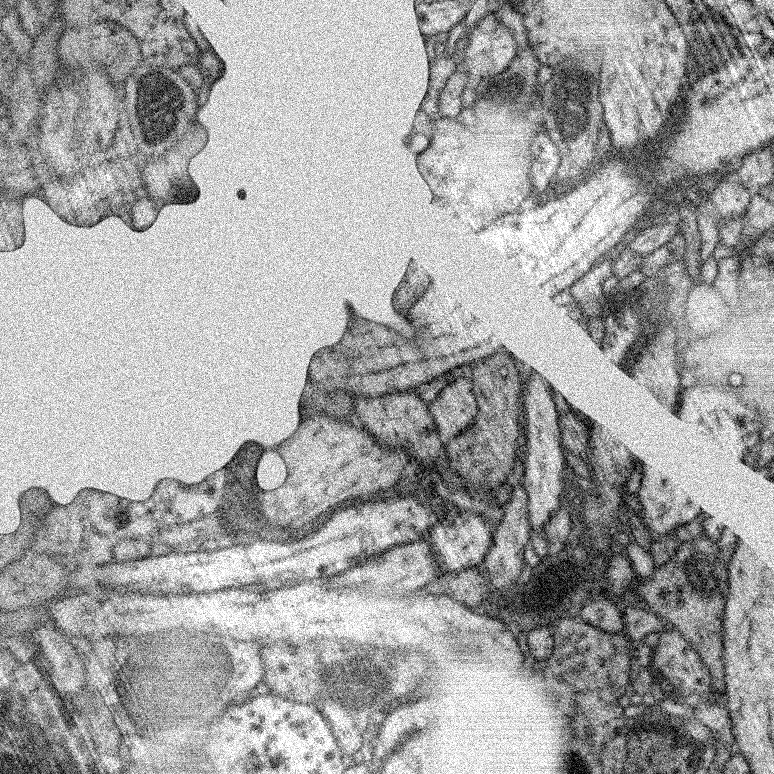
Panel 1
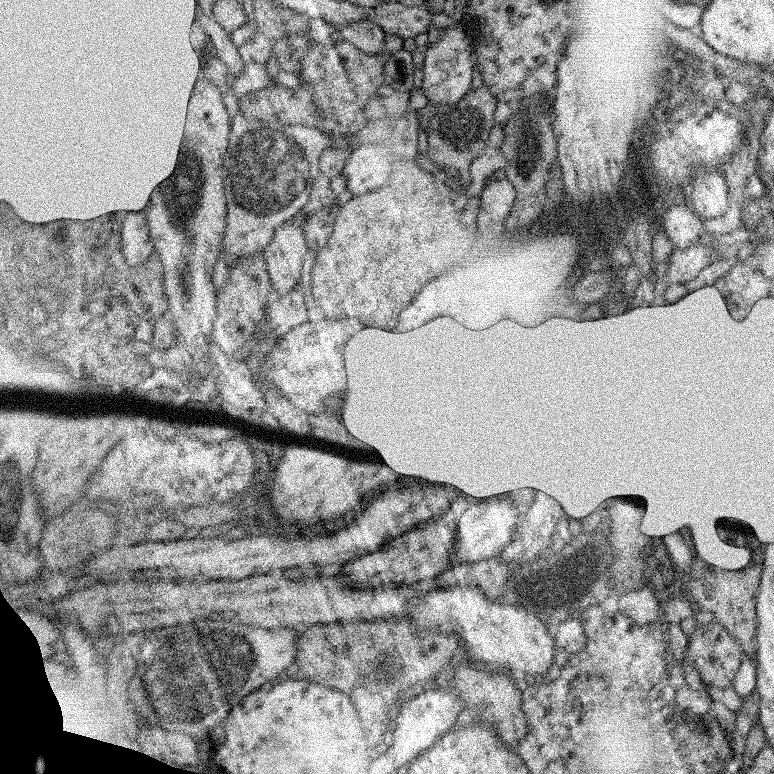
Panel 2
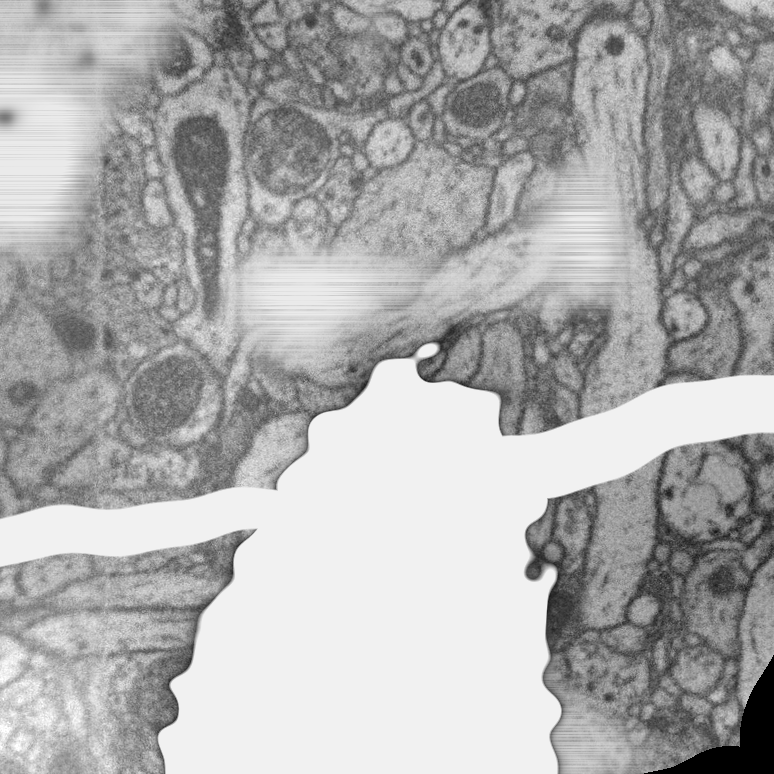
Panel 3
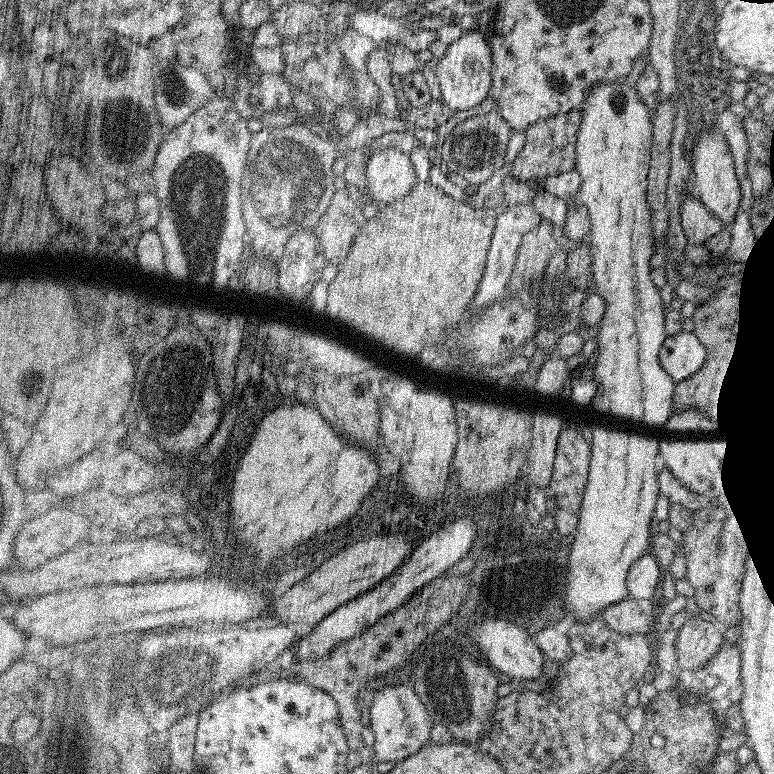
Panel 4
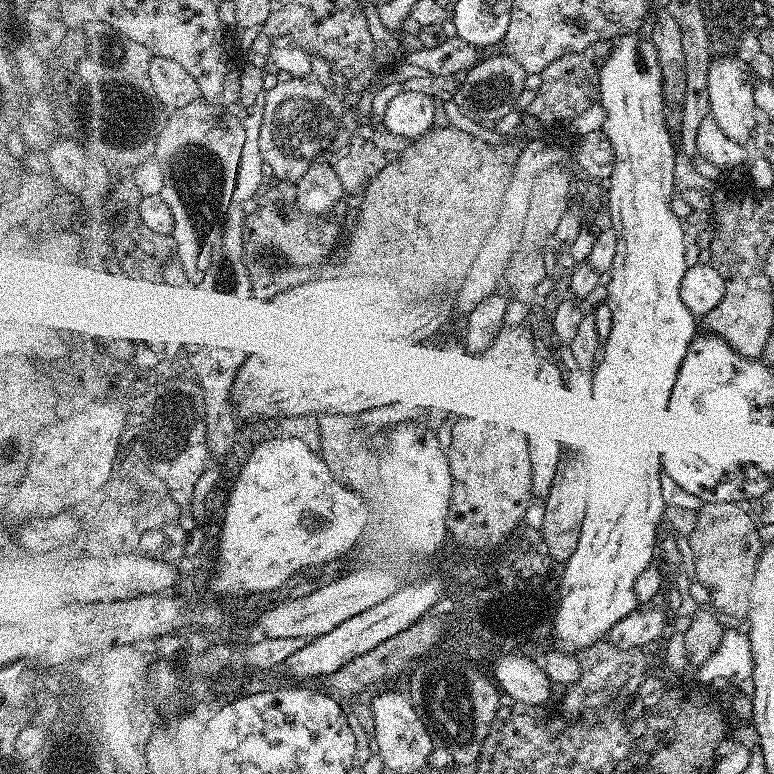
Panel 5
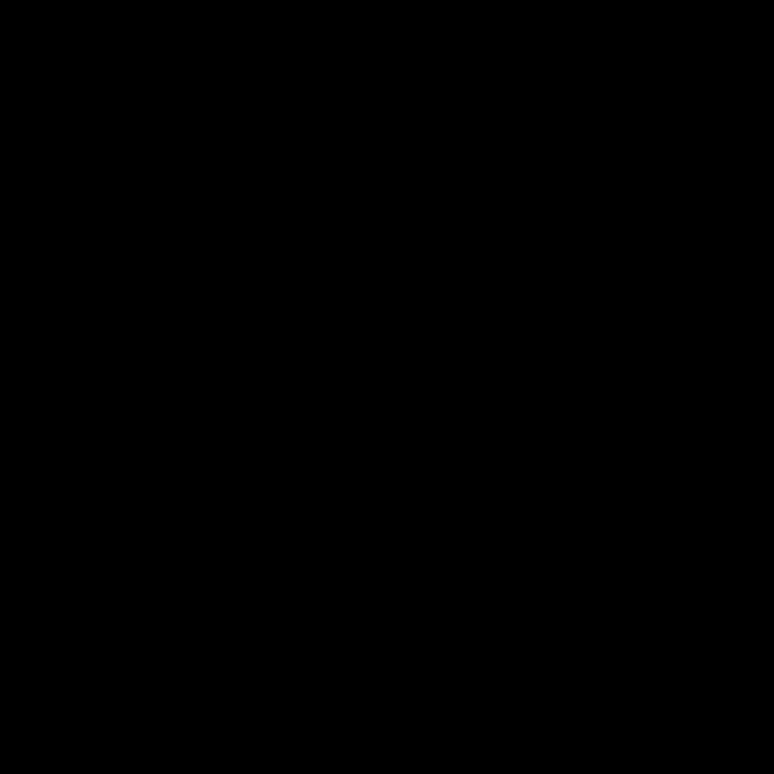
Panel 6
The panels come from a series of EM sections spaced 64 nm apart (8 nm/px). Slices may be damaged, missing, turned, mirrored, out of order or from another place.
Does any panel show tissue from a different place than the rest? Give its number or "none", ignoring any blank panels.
none

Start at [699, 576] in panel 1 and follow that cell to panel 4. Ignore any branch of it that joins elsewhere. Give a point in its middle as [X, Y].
[717, 548]

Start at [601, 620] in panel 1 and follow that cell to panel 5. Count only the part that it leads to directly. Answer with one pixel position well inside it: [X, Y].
[637, 629]

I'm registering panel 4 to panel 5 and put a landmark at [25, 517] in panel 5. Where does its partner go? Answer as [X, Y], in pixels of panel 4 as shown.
[42, 459]

